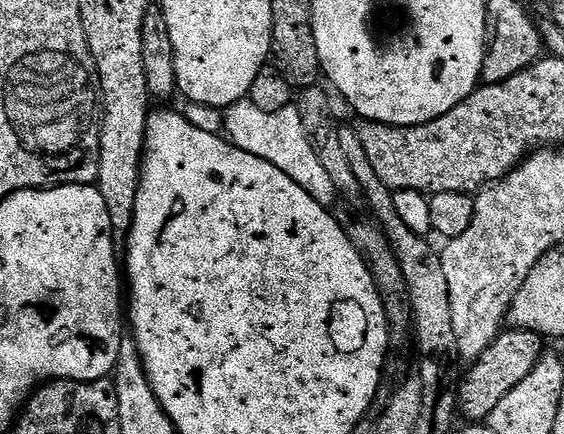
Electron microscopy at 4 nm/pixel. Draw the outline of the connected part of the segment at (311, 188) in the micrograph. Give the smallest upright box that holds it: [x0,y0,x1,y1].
[222,99,337,207]

